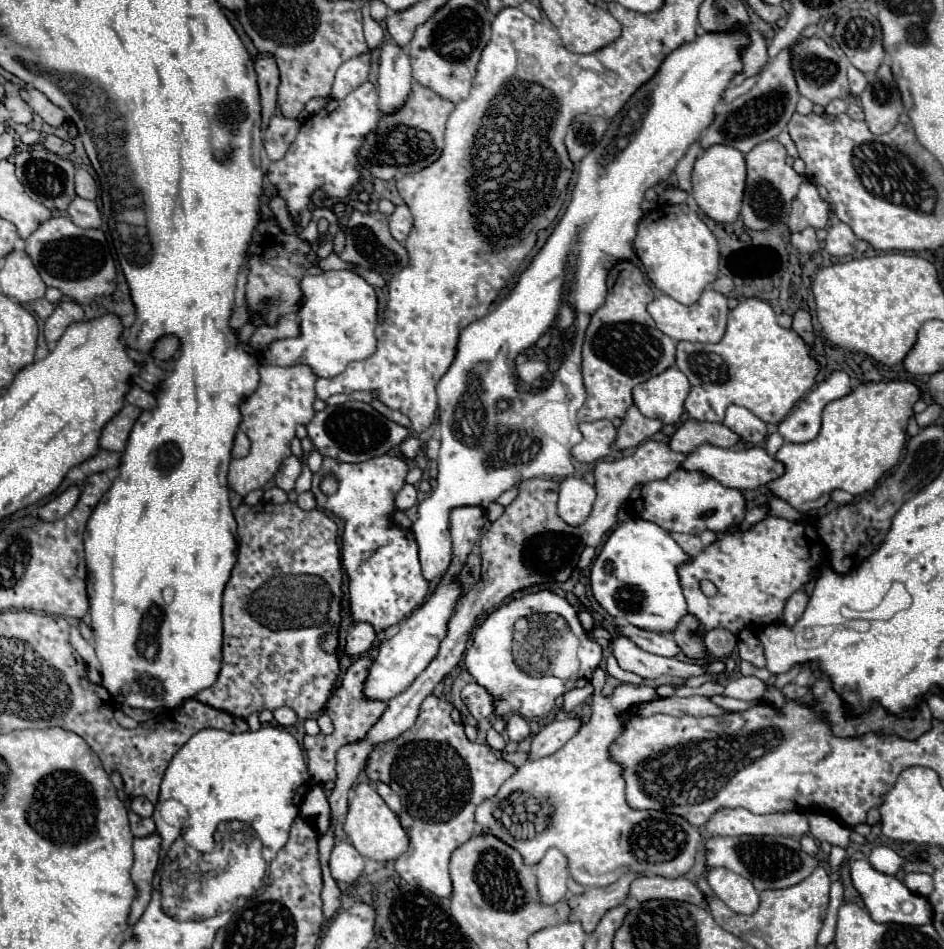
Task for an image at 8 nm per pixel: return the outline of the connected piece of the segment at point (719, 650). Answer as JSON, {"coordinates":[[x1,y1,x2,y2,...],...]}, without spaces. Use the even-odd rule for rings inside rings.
{"coordinates":[[711,629,705,633,705,645,707,645,709,657,725,659,735,649,737,637,727,629]]}

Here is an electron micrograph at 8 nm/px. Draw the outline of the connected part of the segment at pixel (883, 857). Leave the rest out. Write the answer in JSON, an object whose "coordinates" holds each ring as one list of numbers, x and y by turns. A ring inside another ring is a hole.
{"coordinates":[[875,847,869,855,869,863,885,875,895,875,899,871,903,859,889,847]]}

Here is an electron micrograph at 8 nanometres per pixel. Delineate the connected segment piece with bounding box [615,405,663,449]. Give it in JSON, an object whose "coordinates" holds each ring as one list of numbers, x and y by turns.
{"coordinates":[[633,405,629,407,623,425,617,431,617,441,615,447,617,449,631,449,637,447,641,441,645,441,647,437,659,433,663,427,663,423,659,419,647,419,641,415,641,411]]}

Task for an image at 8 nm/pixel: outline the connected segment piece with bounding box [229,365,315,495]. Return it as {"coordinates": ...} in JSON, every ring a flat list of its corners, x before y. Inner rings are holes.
{"coordinates":[[261,365,261,385,259,389,241,405,241,431,249,431,251,451,245,459,233,459,229,467,229,487,247,495,255,489,263,489,277,473,283,459,291,455,291,439,297,425,307,425,313,415,315,403,315,375,307,365,295,367,273,367]]}

